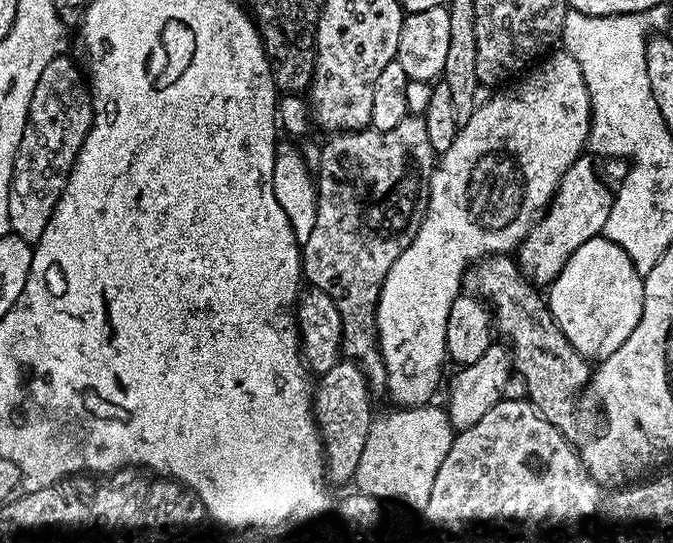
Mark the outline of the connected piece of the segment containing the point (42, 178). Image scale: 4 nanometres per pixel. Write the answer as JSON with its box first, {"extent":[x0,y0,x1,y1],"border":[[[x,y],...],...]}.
{"extent":[8,54,92,242],"border":[[[68,54],[55,56],[46,65],[46,70],[42,70],[38,86],[34,86],[26,130],[14,158],[8,187],[11,235],[29,242],[39,242],[42,238],[42,230],[46,230],[46,222],[50,222],[58,206],[58,198],[62,198],[62,190],[68,184],[91,125],[92,98],[85,77],[84,80],[80,77],[75,62]]]}

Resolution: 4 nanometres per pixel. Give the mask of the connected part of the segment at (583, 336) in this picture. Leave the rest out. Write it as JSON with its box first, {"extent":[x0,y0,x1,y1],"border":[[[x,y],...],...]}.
{"extent":[546,234,645,362],"border":[[[603,234],[590,238],[578,246],[574,254],[559,272],[556,280],[549,285],[546,303],[567,341],[589,362],[605,360],[622,346],[638,326],[645,304],[644,279],[633,260],[617,243],[610,242]]]}

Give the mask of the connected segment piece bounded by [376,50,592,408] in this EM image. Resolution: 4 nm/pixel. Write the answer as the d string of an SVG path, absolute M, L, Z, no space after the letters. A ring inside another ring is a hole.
M553 51L547 58L541 59L527 75L508 86L513 86L513 88L505 87L500 90L505 90L505 92L490 97L485 104L483 101L474 110L474 114L469 120L461 124L456 134L454 146L450 146L450 150L442 153L432 173L432 181L428 191L428 209L424 215L422 226L418 230L414 242L410 242L410 246L406 246L406 250L402 250L402 254L398 254L398 262L394 262L394 266L390 266L390 274L386 274L386 282L380 291L380 301L376 311L376 329L380 335L380 352L387 370L387 395L399 407L418 408L427 405L431 401L428 399L435 394L436 387L440 384L440 371L443 370L444 364L446 365L448 355L446 350L446 318L450 318L450 306L455 302L456 297L461 295L464 272L468 269L469 264L482 260L486 256L515 253L530 234L530 230L535 226L537 220L548 211L548 205L552 203L552 198L555 196L562 178L570 170L570 166L585 151L590 122L592 121L590 94L586 90L586 82L582 78L578 62L574 62L574 58L568 51L559 51Z

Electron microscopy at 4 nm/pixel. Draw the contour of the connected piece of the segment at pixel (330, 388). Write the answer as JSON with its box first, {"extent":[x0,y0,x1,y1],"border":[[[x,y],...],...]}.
{"extent":[312,358,374,485],"border":[[[342,358],[334,366],[334,370],[330,370],[326,375],[319,377],[318,383],[314,388],[314,399],[312,402],[312,411],[316,417],[318,425],[319,439],[323,440],[326,449],[326,475],[333,485],[344,484],[347,482],[355,481],[356,471],[358,470],[358,462],[362,459],[362,450],[366,447],[366,434],[370,434],[370,426],[372,425],[372,417],[374,415],[374,401],[371,396],[371,390],[368,388],[368,378],[364,374],[364,370],[352,359]]]}

